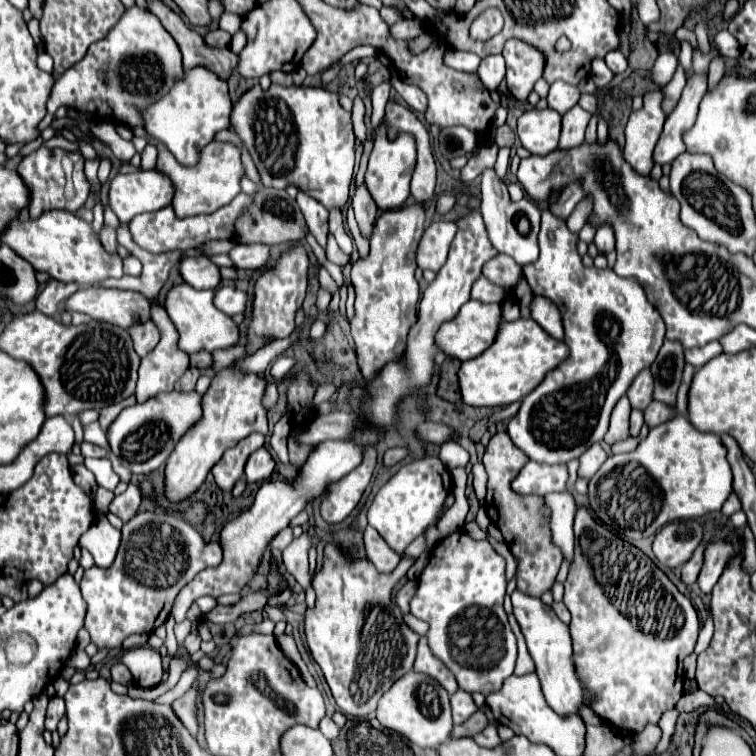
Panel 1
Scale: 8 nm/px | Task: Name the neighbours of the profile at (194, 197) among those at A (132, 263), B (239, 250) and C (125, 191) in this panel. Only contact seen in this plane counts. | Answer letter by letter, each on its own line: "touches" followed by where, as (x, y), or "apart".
A: apart
B: apart
C: touches (170, 180)

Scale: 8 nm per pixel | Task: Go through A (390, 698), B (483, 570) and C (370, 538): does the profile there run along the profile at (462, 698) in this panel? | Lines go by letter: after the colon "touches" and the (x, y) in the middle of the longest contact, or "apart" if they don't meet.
A: touches (450, 709)
B: touches (465, 690)
C: apart

